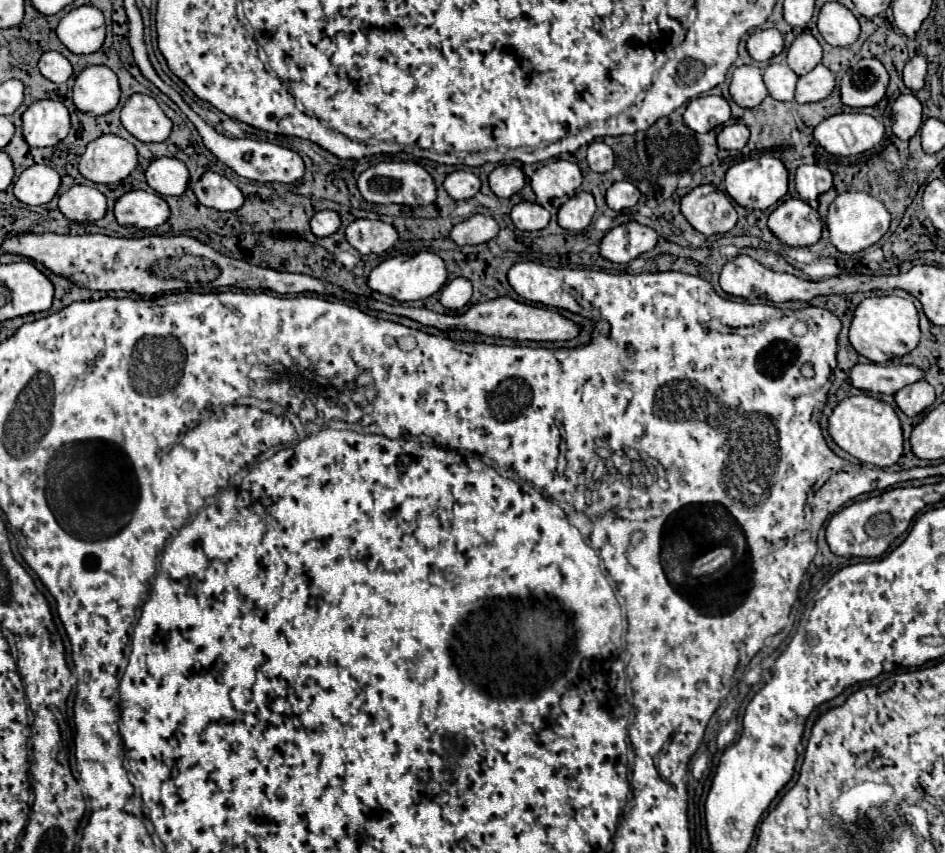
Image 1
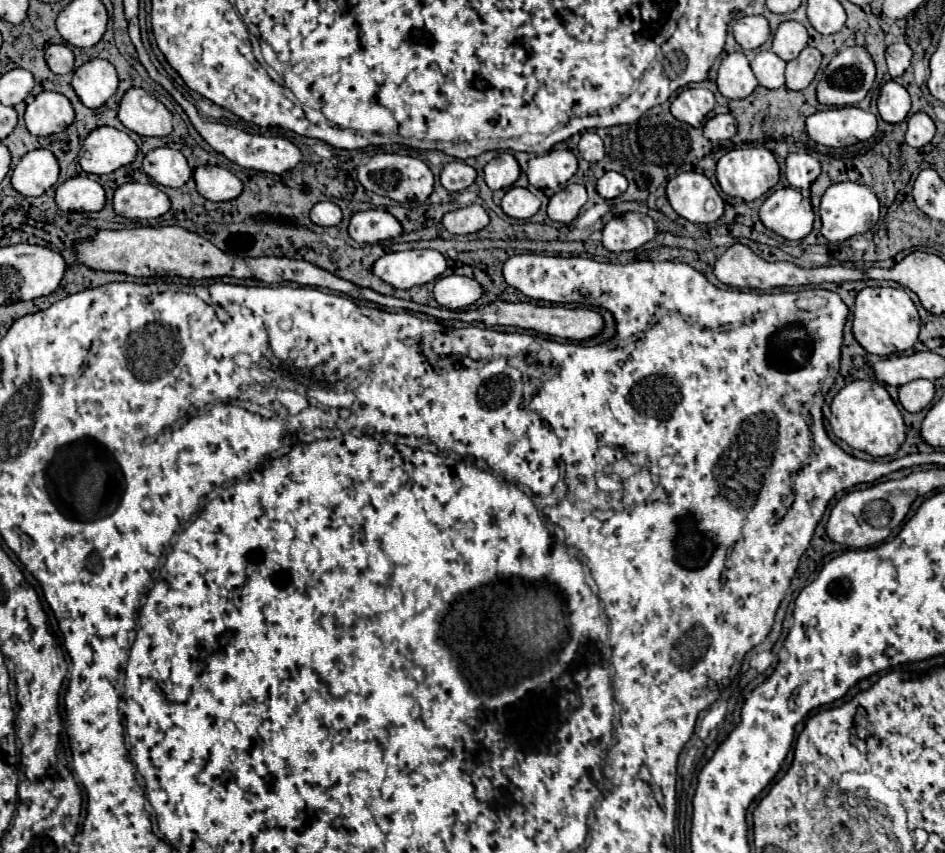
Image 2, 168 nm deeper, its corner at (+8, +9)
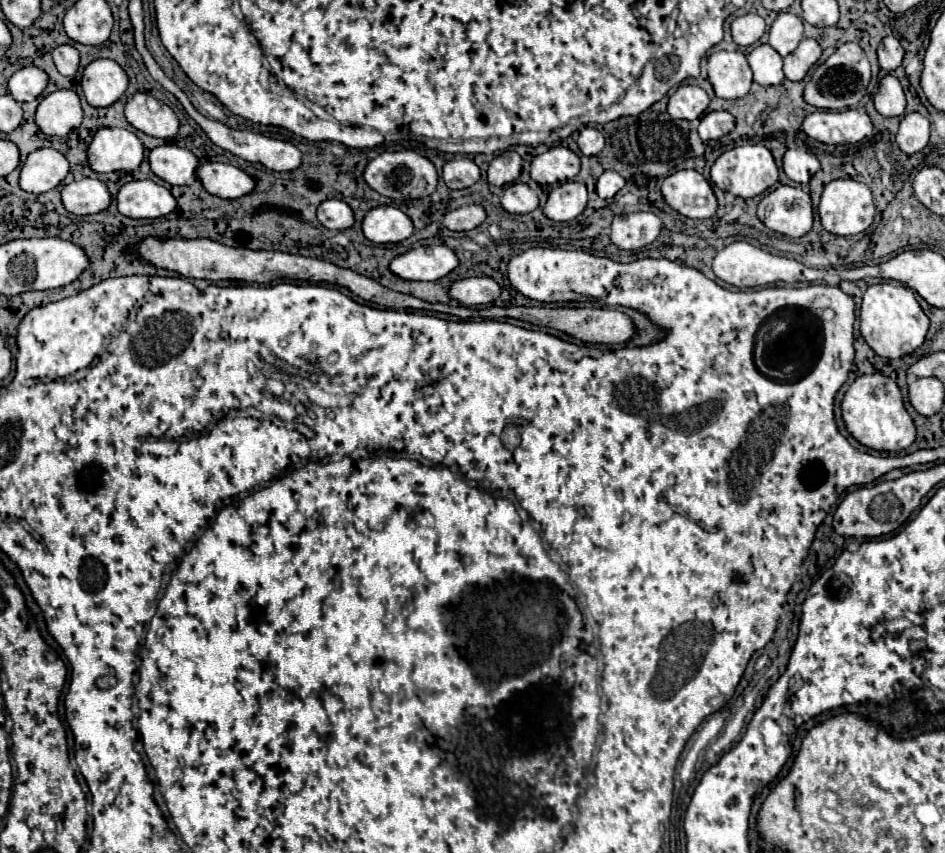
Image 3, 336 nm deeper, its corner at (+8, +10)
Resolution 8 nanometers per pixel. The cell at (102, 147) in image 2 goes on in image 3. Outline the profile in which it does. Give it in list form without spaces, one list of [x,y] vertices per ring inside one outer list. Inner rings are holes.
[[[100,128],[88,146],[88,164],[94,172],[136,170],[144,158],[140,140],[124,128]]]

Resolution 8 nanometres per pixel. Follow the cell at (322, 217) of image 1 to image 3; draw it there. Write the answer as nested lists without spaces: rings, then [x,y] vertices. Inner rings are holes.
[[[338,198],[326,200],[318,206],[318,220],[328,230],[346,230],[354,224],[354,214],[350,206]]]

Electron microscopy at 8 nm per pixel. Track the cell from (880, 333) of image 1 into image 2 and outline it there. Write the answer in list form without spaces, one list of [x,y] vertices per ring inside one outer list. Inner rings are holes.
[[[864,287],[856,297],[852,331],[868,353],[888,357],[914,347],[920,333],[920,315],[902,287]]]

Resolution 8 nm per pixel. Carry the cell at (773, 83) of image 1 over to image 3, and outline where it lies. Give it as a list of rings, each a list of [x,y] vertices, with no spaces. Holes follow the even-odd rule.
[[[768,44],[756,46],[748,54],[748,64],[754,72],[754,82],[758,82],[762,86],[774,86],[784,80],[782,56]]]

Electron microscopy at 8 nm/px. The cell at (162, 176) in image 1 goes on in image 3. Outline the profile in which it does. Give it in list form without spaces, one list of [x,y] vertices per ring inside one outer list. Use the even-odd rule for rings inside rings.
[[[164,144],[150,152],[150,168],[152,172],[168,184],[192,184],[196,180],[198,158],[176,144]]]

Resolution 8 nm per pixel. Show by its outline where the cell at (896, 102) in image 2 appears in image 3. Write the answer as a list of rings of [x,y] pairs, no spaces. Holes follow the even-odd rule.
[[[884,76],[878,86],[878,94],[874,96],[874,106],[882,116],[902,116],[906,108],[906,98],[902,84],[892,76]]]

